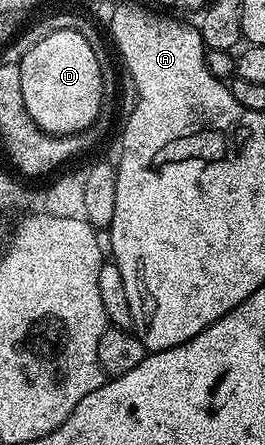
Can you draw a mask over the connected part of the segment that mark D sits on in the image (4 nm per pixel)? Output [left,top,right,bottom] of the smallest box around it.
[19,27,104,135]

